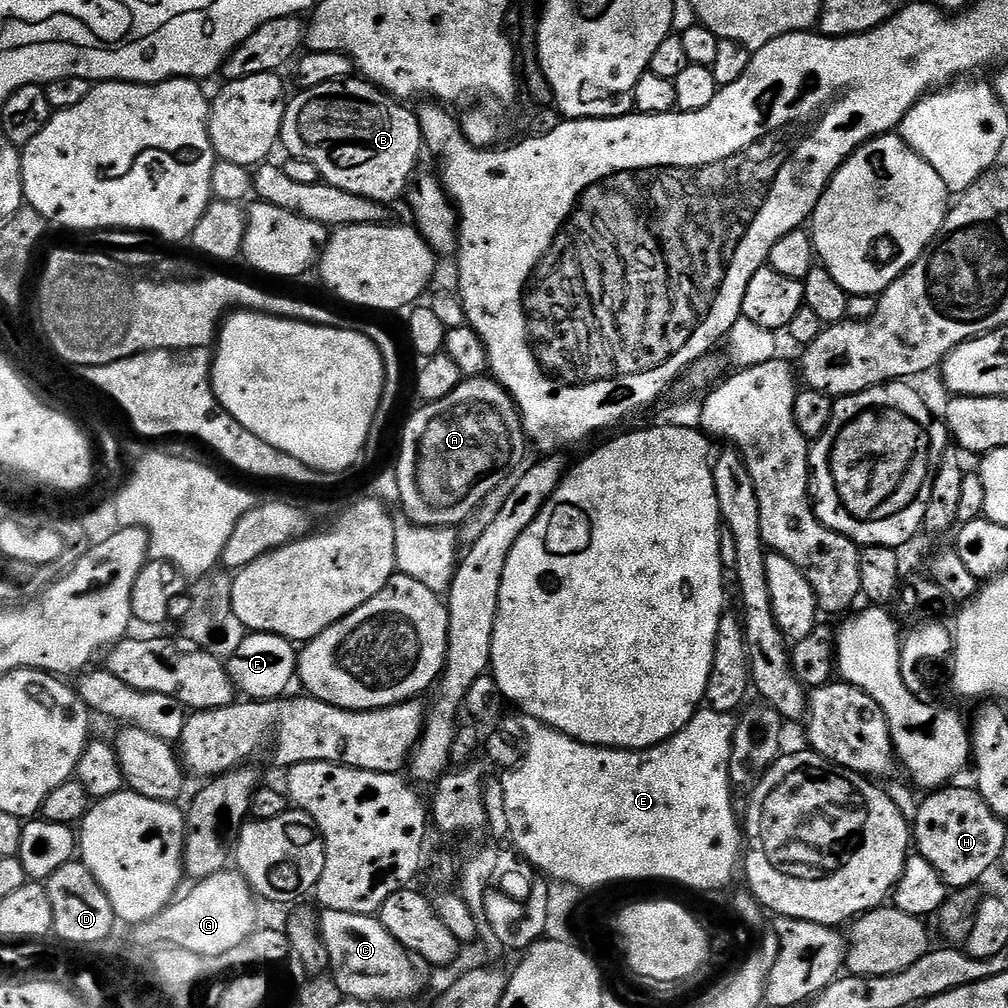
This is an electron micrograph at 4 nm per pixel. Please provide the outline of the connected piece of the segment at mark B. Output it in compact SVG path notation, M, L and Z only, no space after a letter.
M349 78L347 80L335 80L333 84L323 84L322 86L314 86L313 88L306 88L295 93L297 96L287 101L286 107L284 109L284 117L282 118L282 126L280 127L280 138L279 143L284 144L284 148L288 151L287 155L294 160L305 160L306 162L310 162L310 166L314 166L318 170L318 174L320 175L320 180L325 184L329 184L330 186L338 186L338 190L350 190L350 194L362 194L362 198L370 198L374 202L378 202L379 204L387 204L389 206L395 205L394 202L396 199L403 197L405 193L407 193L410 185L413 183L414 177L417 175L416 172L416 163L420 160L420 152L422 156L422 149L424 148L424 139L422 138L422 130L420 129L420 117L417 115L415 111L412 112L411 107L405 106L403 103L397 102L393 97L389 96L387 92L381 92L379 88L374 84L368 83L367 80L363 78Z

